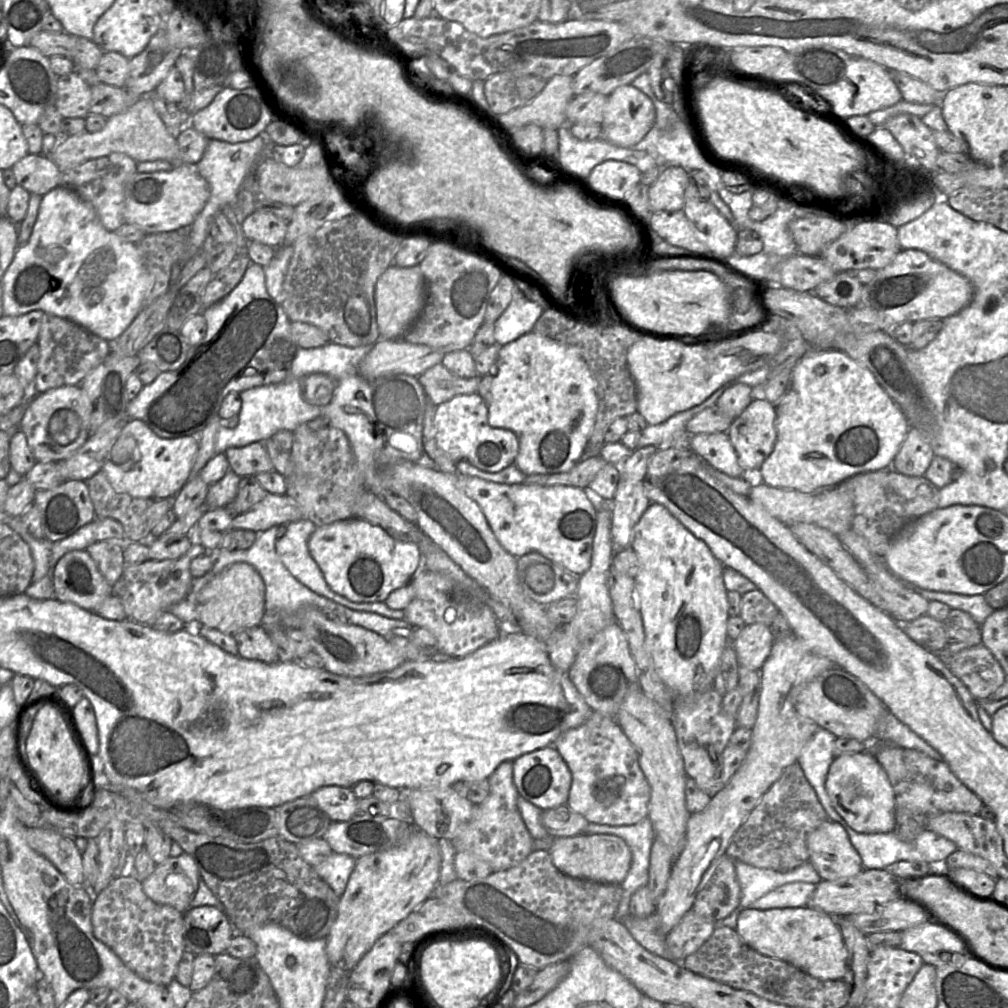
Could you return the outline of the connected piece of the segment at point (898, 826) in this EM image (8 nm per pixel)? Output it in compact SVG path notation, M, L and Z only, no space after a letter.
M894 744L879 745L874 758L884 769L895 796L895 834L904 842L913 841L931 816L944 812L978 814L984 806L981 799L968 789L943 760L935 760L923 752Z

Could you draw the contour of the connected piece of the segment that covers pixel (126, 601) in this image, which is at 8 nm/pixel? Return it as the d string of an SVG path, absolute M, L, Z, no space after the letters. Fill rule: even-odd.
M194 539L190 549L177 559L147 560L139 564L125 565L114 593L121 600L127 618L153 626L161 614L190 593L193 580L190 563L194 558L208 553L208 549Z

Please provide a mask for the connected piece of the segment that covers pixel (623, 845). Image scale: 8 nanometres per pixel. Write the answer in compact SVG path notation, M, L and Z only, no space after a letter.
M582 834L554 839L548 850L555 867L562 873L579 879L620 885L631 865L632 853L627 843L615 835Z

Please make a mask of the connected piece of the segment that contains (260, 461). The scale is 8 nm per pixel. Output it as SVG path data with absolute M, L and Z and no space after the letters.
M263 442L231 447L224 454L229 462L229 469L241 478L275 470Z

